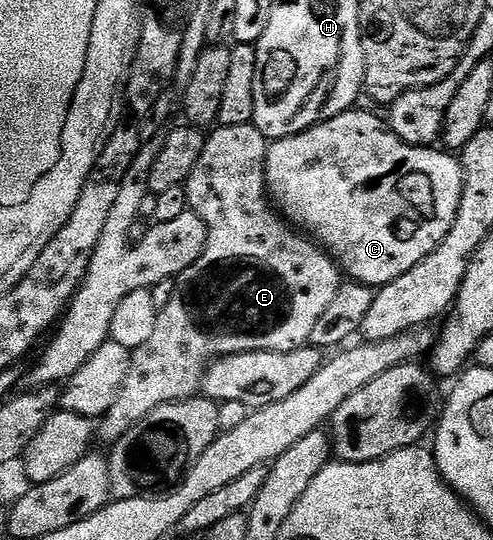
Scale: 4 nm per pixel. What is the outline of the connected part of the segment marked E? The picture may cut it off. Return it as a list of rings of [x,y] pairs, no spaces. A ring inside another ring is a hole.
[[[253,124],[249,126],[219,126],[215,128],[212,134],[210,132],[206,135],[204,150],[185,183],[188,211],[197,215],[207,229],[205,252],[201,252],[201,256],[197,256],[197,264],[189,264],[189,268],[185,268],[185,272],[181,272],[179,277],[174,279],[175,287],[169,304],[159,310],[157,325],[153,327],[153,333],[149,336],[149,340],[145,340],[145,344],[141,344],[141,348],[131,351],[129,376],[125,376],[125,384],[121,384],[121,392],[117,392],[117,400],[113,400],[113,408],[109,408],[107,415],[98,423],[97,438],[100,443],[102,441],[107,442],[106,444],[118,442],[121,436],[125,436],[125,432],[129,432],[129,428],[133,428],[133,424],[137,424],[145,416],[149,416],[149,412],[153,412],[153,408],[157,408],[161,404],[180,402],[186,398],[196,397],[203,385],[203,377],[207,374],[207,367],[216,358],[224,358],[226,354],[240,354],[254,350],[293,352],[297,348],[308,345],[313,336],[313,327],[317,325],[317,319],[324,314],[325,308],[329,308],[333,296],[337,296],[337,288],[341,285],[341,271],[335,259],[310,237],[304,236],[298,229],[288,225],[277,213],[276,207],[267,193],[265,160],[267,159],[268,145],[267,137]]]

